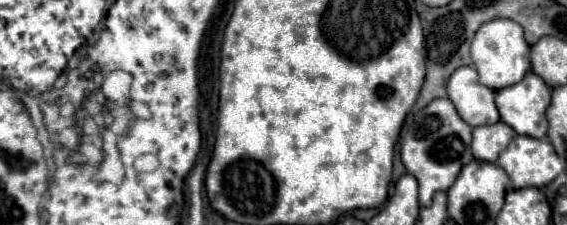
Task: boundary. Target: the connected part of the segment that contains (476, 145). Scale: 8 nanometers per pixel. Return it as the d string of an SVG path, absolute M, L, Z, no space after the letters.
M503 121L493 123L493 125L475 127L473 143L471 143L473 157L479 161L495 163L495 159L499 157L503 147L507 147L507 143L513 139L513 135L515 135L515 131L509 125L505 125Z

